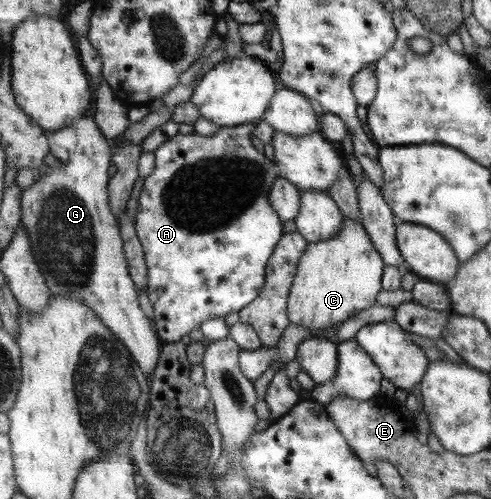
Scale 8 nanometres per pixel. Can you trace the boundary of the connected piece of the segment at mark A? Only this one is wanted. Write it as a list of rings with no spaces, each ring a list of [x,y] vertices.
[[[244,124],[237,127],[219,128],[216,134],[210,137],[198,136],[193,133],[188,135],[177,133],[153,151],[154,169],[148,177],[143,178],[136,217],[133,223],[135,234],[144,252],[143,256],[148,273],[146,294],[154,315],[151,325],[154,327],[156,337],[159,338],[162,344],[172,344],[179,341],[182,335],[188,335],[190,331],[199,329],[200,323],[204,319],[223,318],[228,313],[239,312],[240,309],[256,299],[260,291],[263,291],[268,260],[271,259],[272,252],[275,251],[276,244],[279,243],[283,232],[278,215],[271,209],[271,205],[267,201],[267,197],[271,193],[272,182],[278,178],[276,163],[268,159],[264,153],[256,151],[250,136],[250,125]]]

